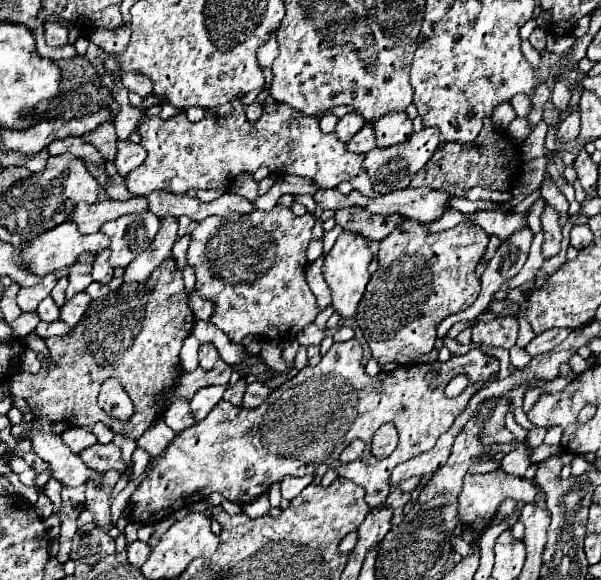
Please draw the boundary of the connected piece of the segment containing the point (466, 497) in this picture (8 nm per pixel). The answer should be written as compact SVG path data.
M503 470L489 472L489 474L467 474L465 484L463 484L463 492L459 496L459 520L471 532L481 534L491 524L499 504L505 498L533 504L533 502L537 502L537 486L533 486L531 480L527 480L527 478L517 478L517 476L511 476Z

